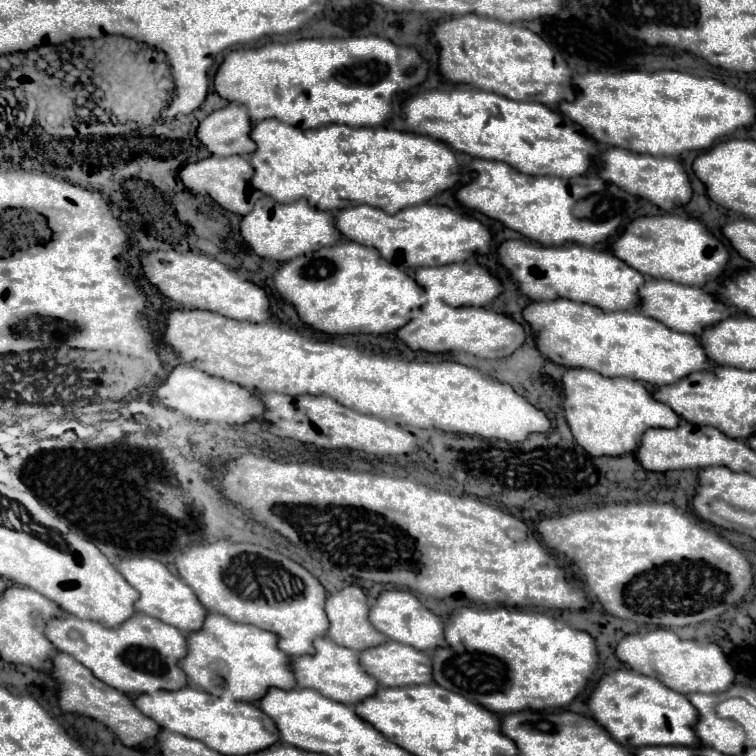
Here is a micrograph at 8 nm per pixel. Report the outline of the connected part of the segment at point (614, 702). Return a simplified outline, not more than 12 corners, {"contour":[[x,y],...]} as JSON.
{"contour":[[606,674],[588,700],[624,748],[700,746],[698,710],[660,680]]}

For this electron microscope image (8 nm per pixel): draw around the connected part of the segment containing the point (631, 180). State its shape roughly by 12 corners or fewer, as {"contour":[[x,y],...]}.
{"contour":[[604,150],[600,176],[664,210],[692,198],[674,158]]}

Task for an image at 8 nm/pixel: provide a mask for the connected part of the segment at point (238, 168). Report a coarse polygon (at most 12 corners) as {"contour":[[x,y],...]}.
{"contour":[[210,156],[180,170],[192,192],[234,214],[262,196],[242,156]]}

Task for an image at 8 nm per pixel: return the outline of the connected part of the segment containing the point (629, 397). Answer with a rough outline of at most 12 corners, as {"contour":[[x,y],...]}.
{"contour":[[574,368],[566,420],[590,456],[636,452],[680,416],[638,380]]}

